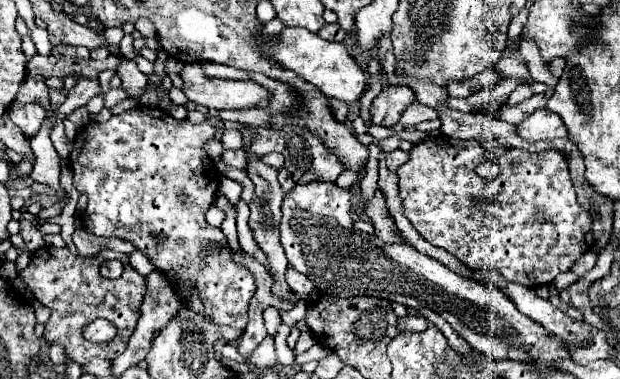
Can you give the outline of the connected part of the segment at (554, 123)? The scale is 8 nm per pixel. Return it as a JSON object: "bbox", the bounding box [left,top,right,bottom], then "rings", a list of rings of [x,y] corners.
{"bbox":[518,108,566,142],"rings":[[[542,108],[528,116],[522,124],[518,124],[518,134],[528,142],[538,140],[554,140],[566,136],[566,126],[558,114]]]}

